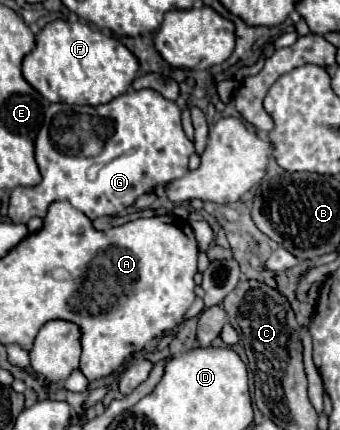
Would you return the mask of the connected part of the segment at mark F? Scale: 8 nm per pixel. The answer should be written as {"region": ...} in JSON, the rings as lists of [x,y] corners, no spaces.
{"region":[[[62,19],[48,23],[36,35],[36,47],[22,61],[24,79],[50,103],[102,105],[130,87],[138,73],[138,59],[114,37],[84,23],[70,25]]]}

